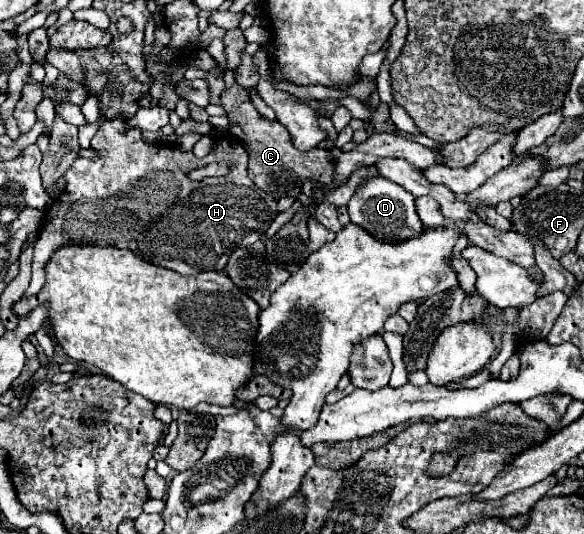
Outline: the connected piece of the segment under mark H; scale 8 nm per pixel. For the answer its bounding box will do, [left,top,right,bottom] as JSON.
[24,118,278,298]

